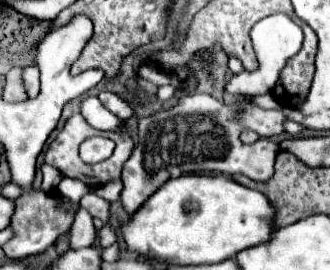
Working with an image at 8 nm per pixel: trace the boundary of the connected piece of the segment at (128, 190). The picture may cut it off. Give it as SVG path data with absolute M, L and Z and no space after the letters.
M185 94L179 104L171 110L161 110L151 116L137 118L141 146L123 166L123 192L121 202L131 214L151 192L155 192L169 178L177 178L187 172L207 172L207 174L245 174L251 180L267 182L273 176L275 154L251 152L249 146L241 146L239 134L243 130L255 130L261 138L275 136L283 132L285 116L281 110L263 110L243 98L235 104L215 102L209 94Z

